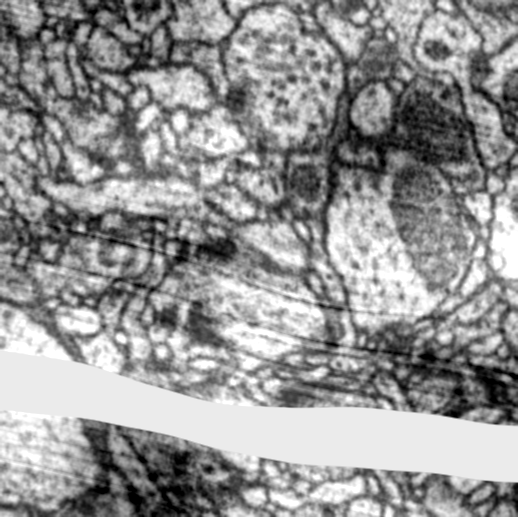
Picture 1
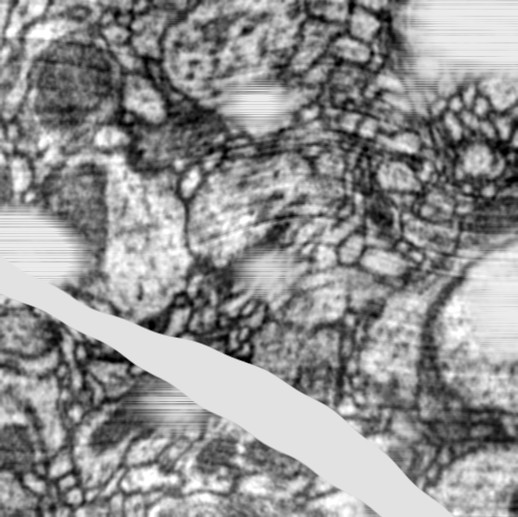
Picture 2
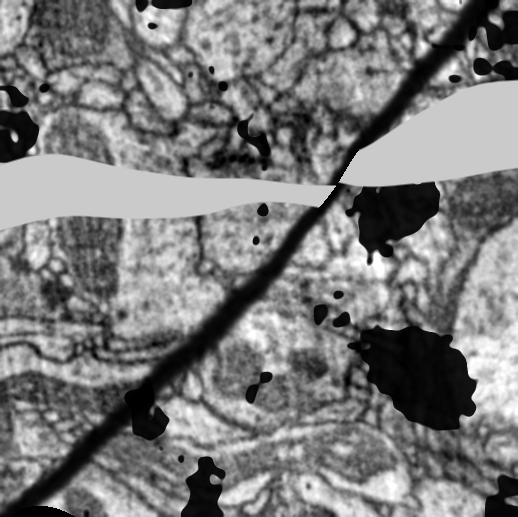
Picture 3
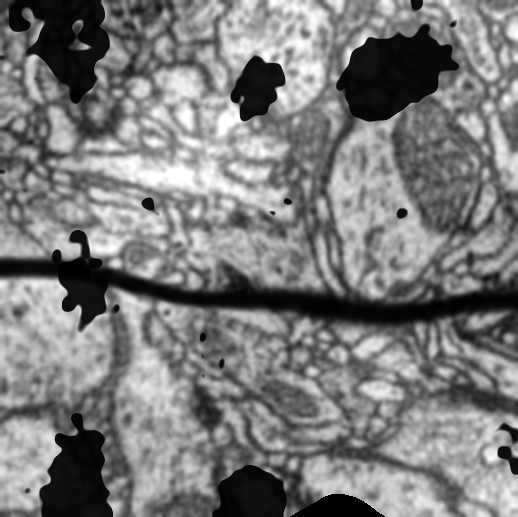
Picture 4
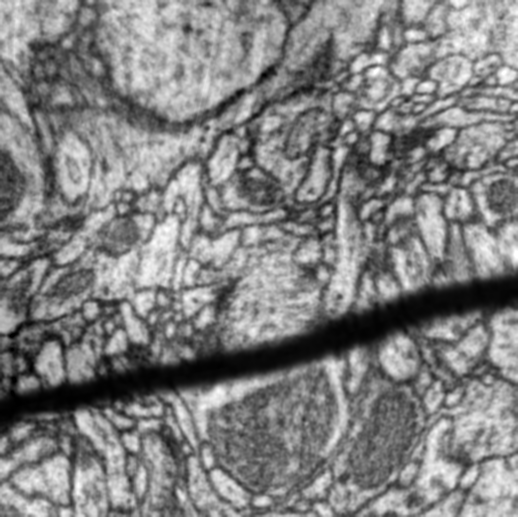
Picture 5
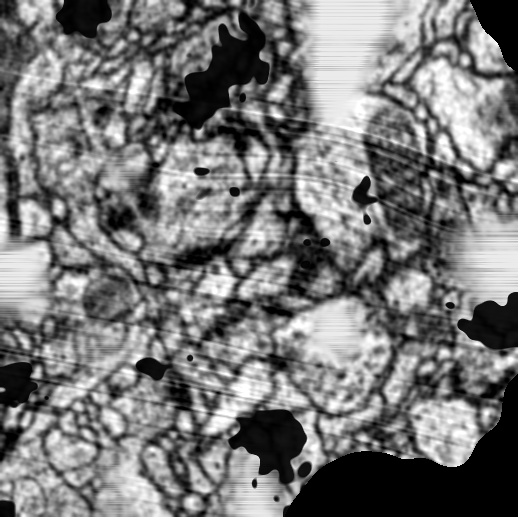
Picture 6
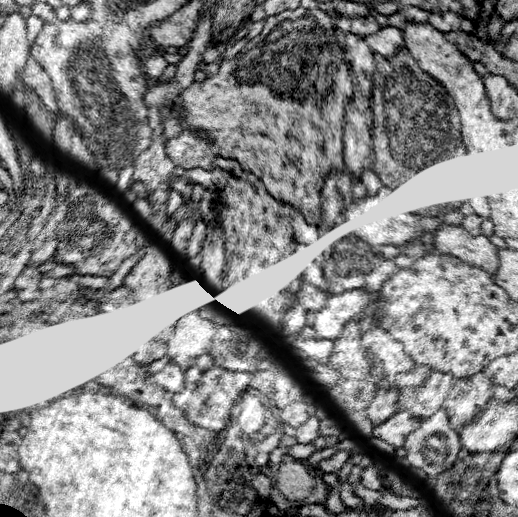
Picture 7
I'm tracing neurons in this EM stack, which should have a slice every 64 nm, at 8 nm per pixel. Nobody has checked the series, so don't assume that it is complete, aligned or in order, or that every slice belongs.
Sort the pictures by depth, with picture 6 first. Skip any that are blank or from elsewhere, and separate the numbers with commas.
6, 1, 4, 5, 2, 7, 3

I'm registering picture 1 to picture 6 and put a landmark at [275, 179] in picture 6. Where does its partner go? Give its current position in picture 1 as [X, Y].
[331, 289]

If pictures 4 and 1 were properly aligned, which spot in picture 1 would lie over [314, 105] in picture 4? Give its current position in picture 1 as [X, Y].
[313, 154]

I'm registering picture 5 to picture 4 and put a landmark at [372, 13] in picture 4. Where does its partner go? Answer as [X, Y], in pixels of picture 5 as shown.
[433, 387]

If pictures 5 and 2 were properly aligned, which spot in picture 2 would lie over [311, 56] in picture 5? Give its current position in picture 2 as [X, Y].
[504, 223]

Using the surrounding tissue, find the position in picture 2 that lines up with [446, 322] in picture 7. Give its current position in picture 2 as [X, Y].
[254, 39]

